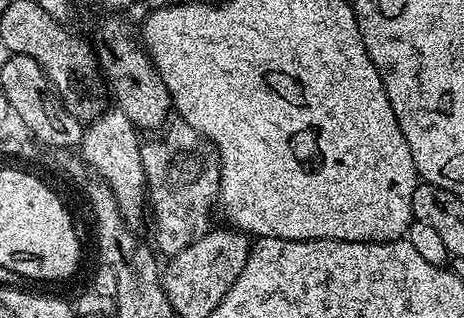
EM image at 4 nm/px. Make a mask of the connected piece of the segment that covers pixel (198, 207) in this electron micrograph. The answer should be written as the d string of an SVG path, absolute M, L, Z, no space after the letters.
M178 117L172 118L161 133L148 139L151 140L148 143L146 140L139 152L147 178L146 206L149 219L151 215L155 222L153 247L160 256L170 257L185 249L192 239L207 234L212 226L211 211L213 215L219 198L219 157L203 136Z

